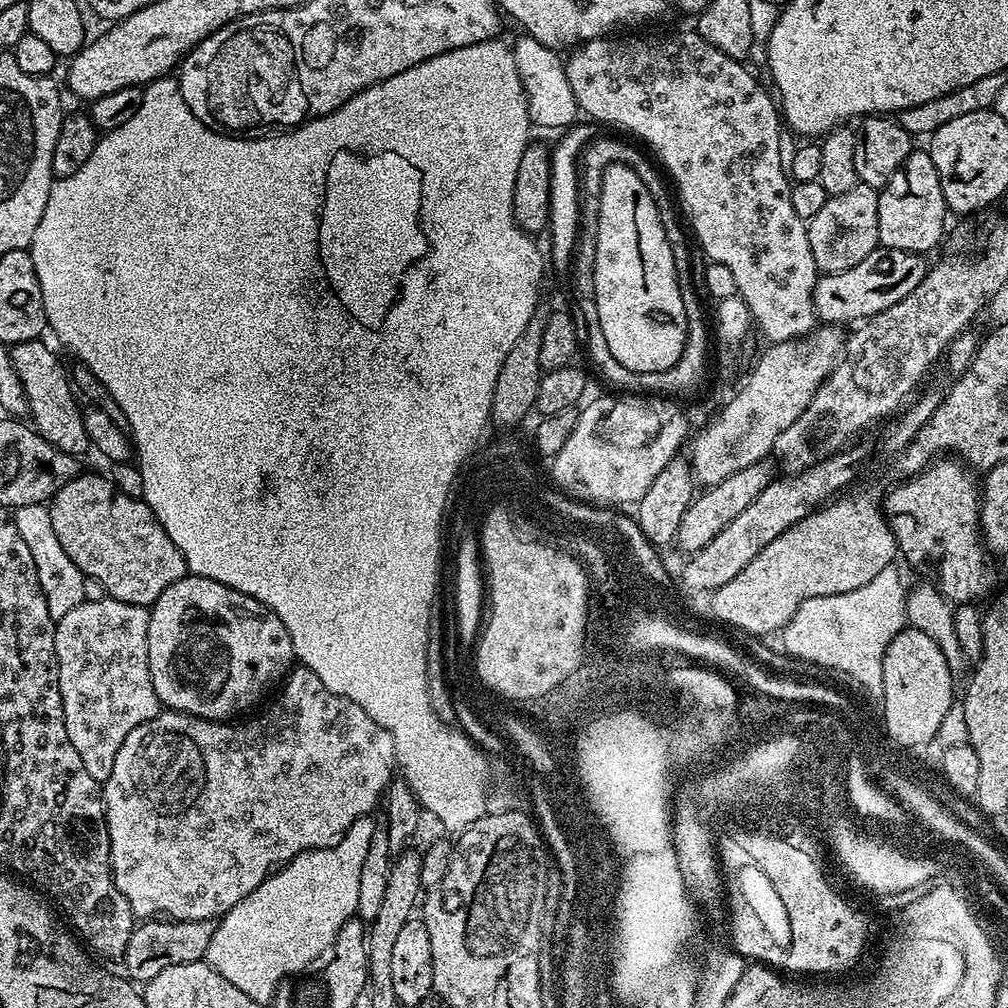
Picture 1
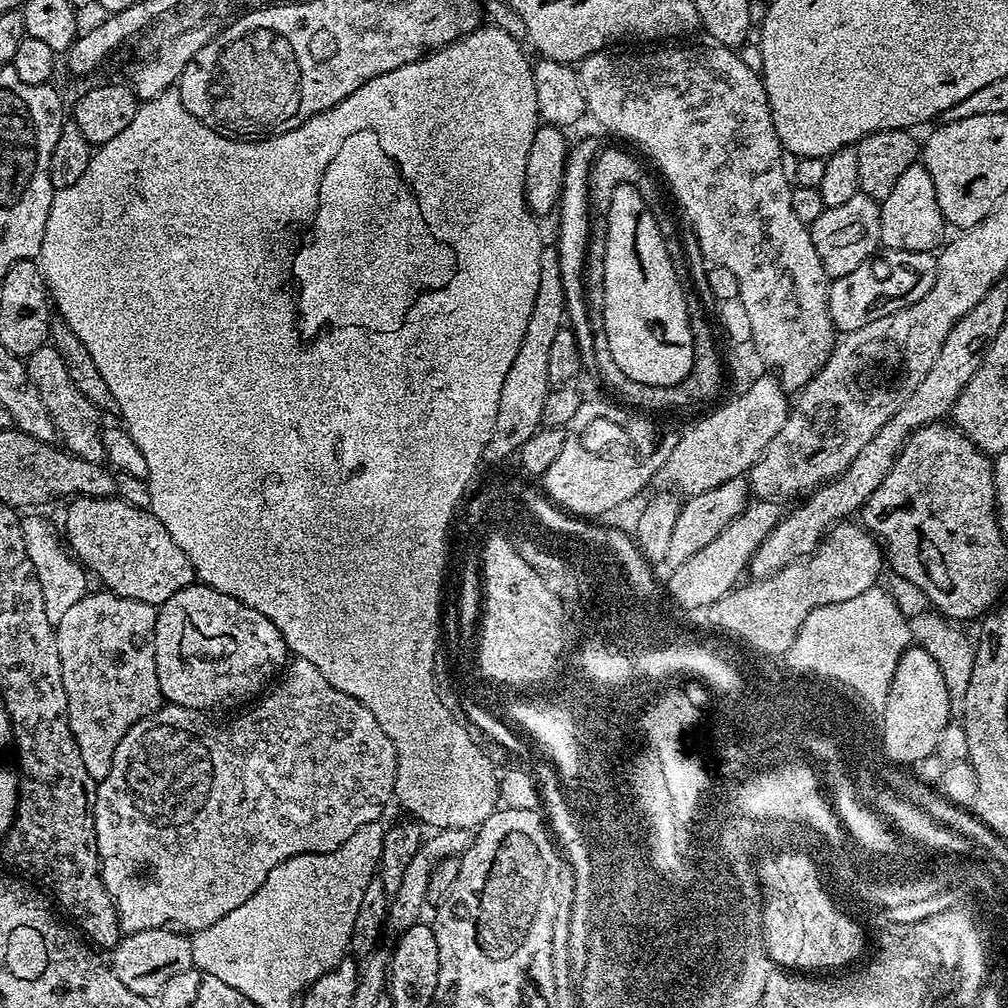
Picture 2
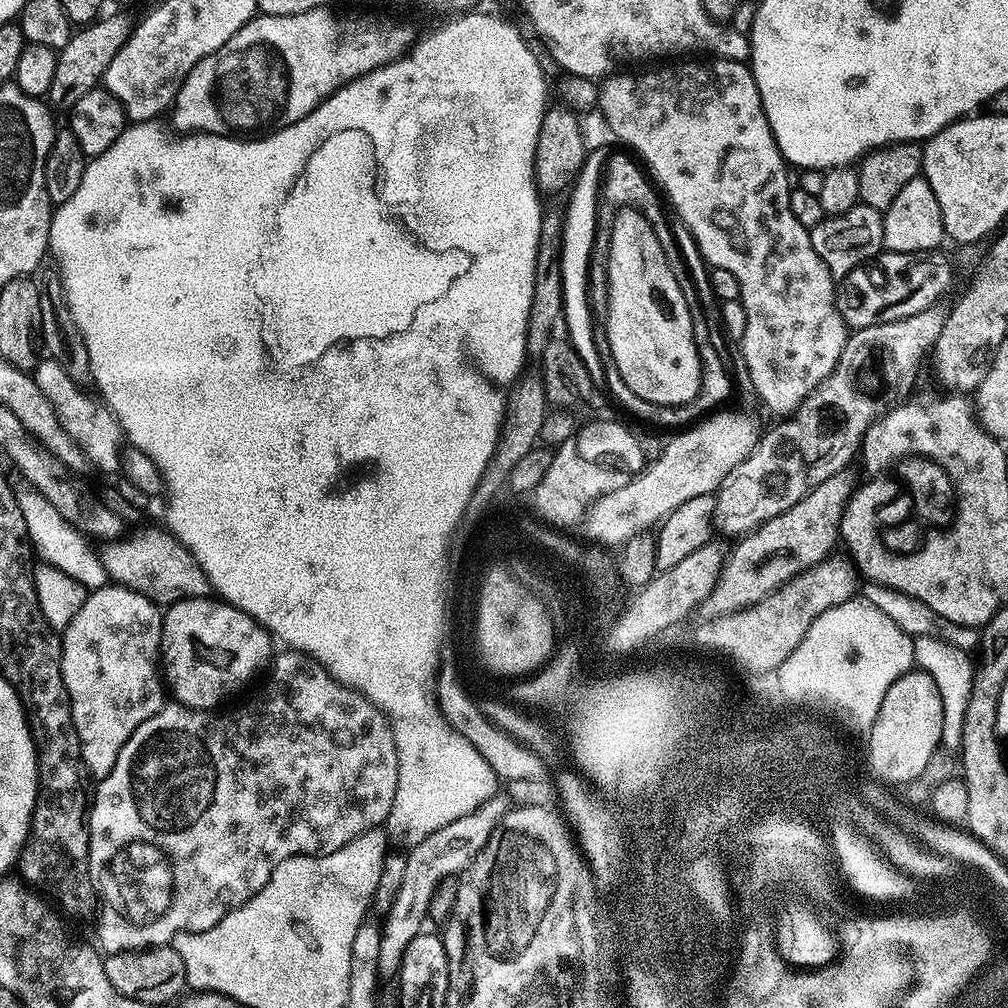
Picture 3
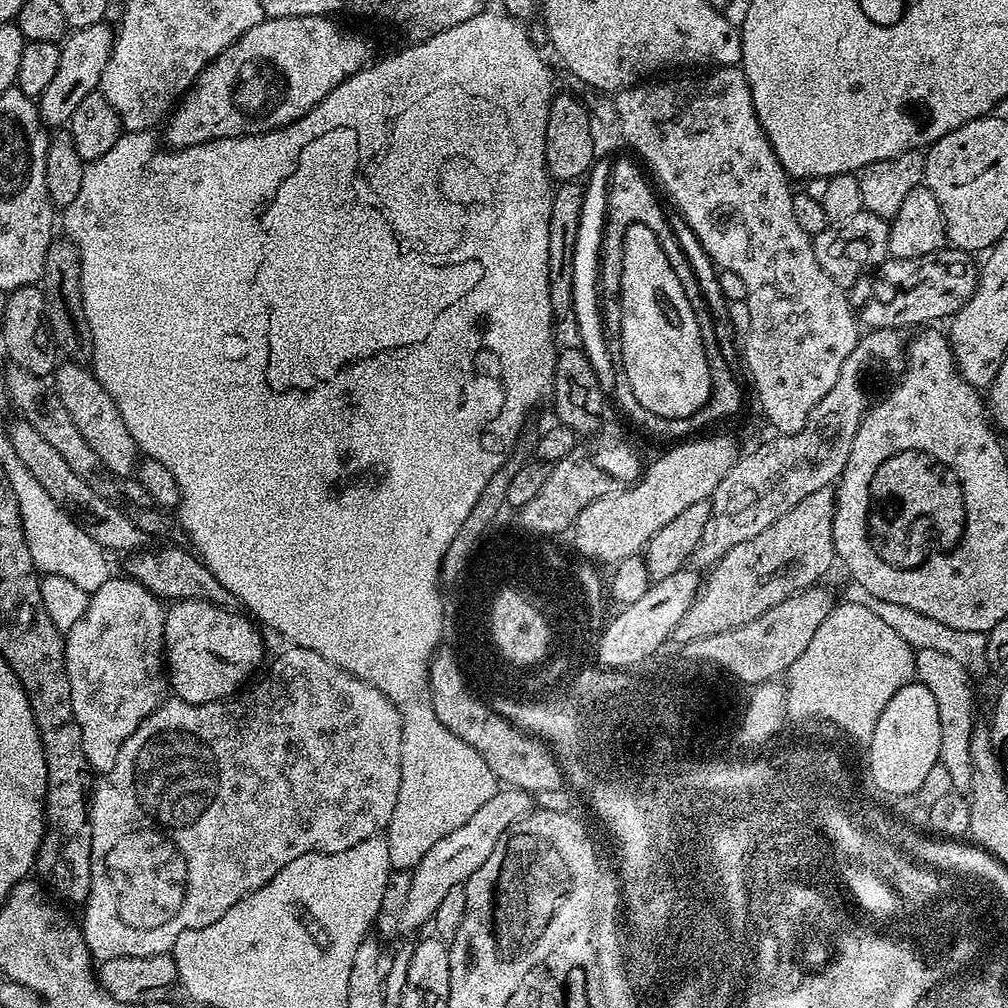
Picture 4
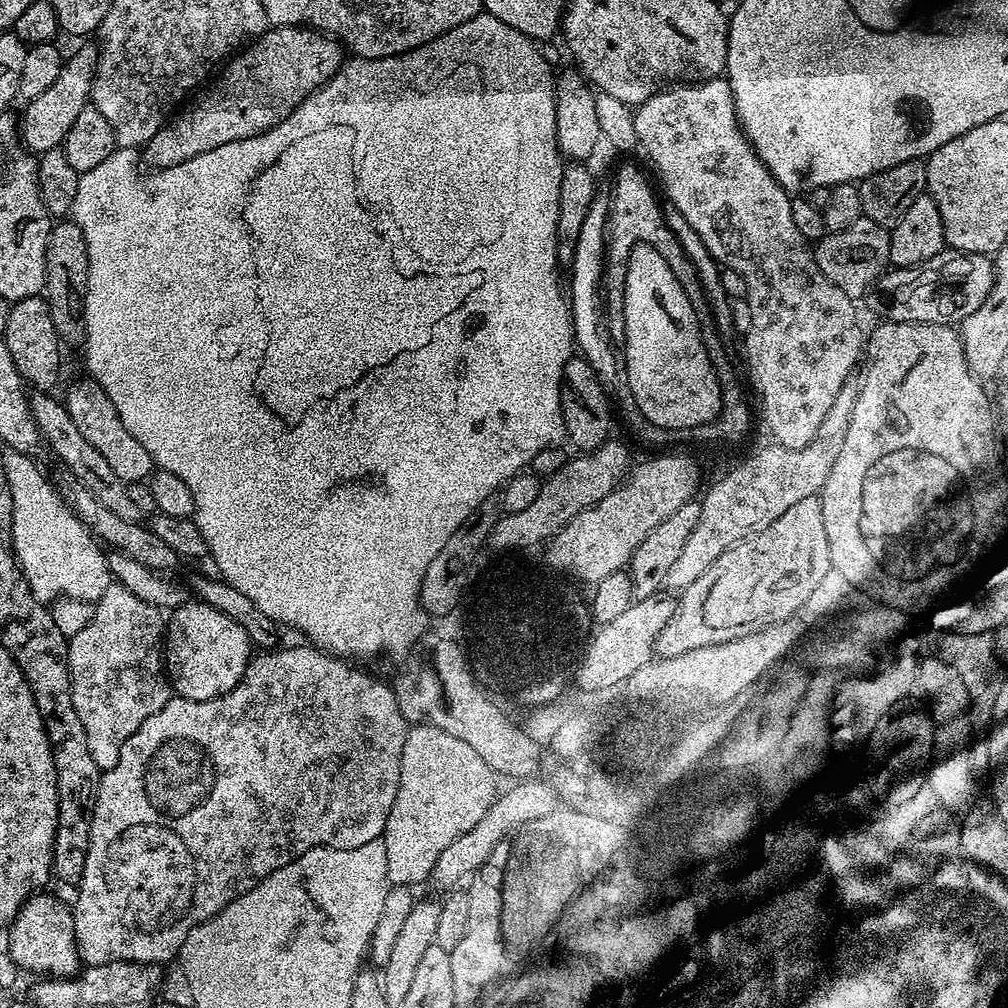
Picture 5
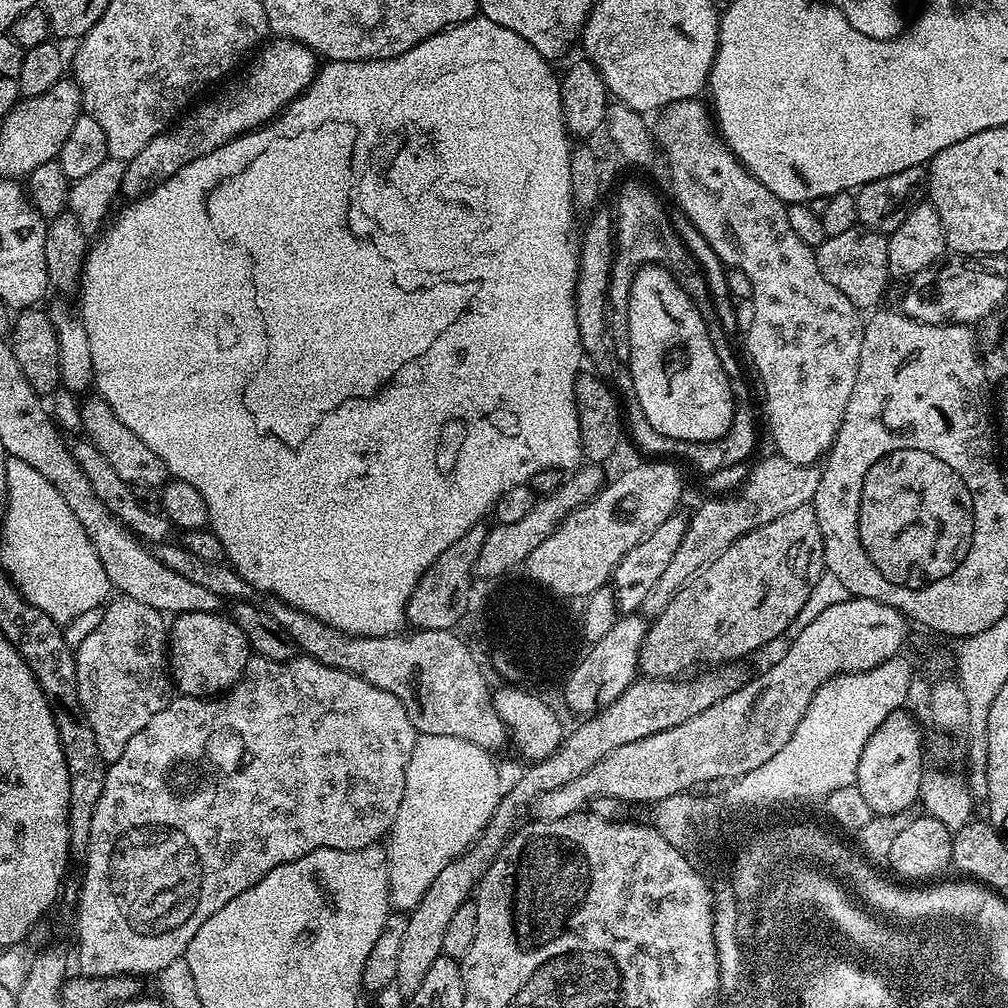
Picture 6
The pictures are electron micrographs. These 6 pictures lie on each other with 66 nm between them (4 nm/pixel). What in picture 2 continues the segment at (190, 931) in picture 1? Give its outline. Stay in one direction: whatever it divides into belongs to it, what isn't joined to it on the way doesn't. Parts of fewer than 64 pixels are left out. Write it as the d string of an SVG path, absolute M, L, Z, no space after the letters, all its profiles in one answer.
M168 926L127 933L111 949L110 956L110 967L118 982L122 982L126 990L134 990L134 994L149 998L159 997L170 978L193 967L191 939L183 931L173 930Z

